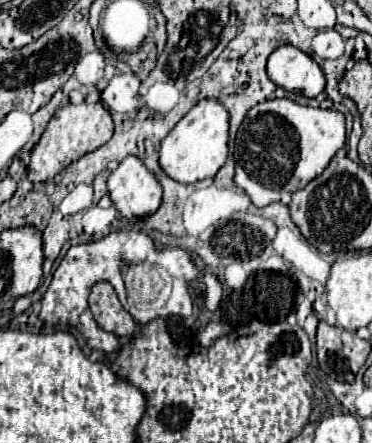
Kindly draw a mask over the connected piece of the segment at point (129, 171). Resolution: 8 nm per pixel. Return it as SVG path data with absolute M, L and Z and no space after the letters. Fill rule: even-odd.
M125 157L107 181L109 197L121 217L147 217L161 205L163 189L139 157Z

